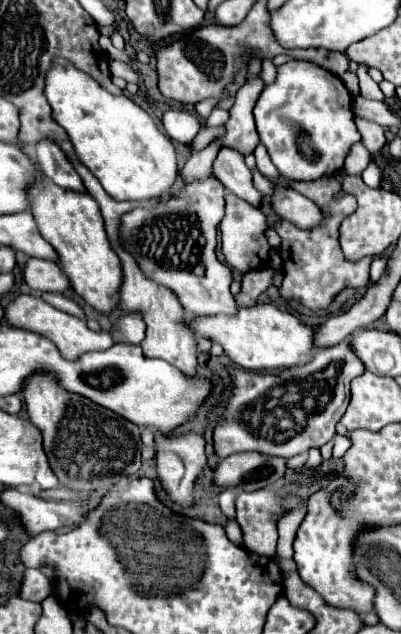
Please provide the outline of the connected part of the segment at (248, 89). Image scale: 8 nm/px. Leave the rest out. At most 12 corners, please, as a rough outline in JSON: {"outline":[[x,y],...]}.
{"outline":[[247,80],[229,110],[223,146],[243,156],[259,144],[253,106],[265,88]]}

